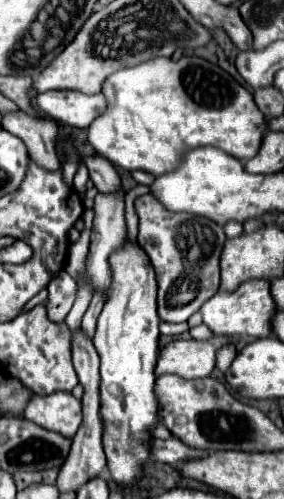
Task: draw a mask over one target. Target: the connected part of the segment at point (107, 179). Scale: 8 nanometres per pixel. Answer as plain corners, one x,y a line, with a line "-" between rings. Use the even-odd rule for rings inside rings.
88,156
86,168
100,192
116,192
122,188
118,174
116,174
114,166
108,164
108,160
104,160
100,156

